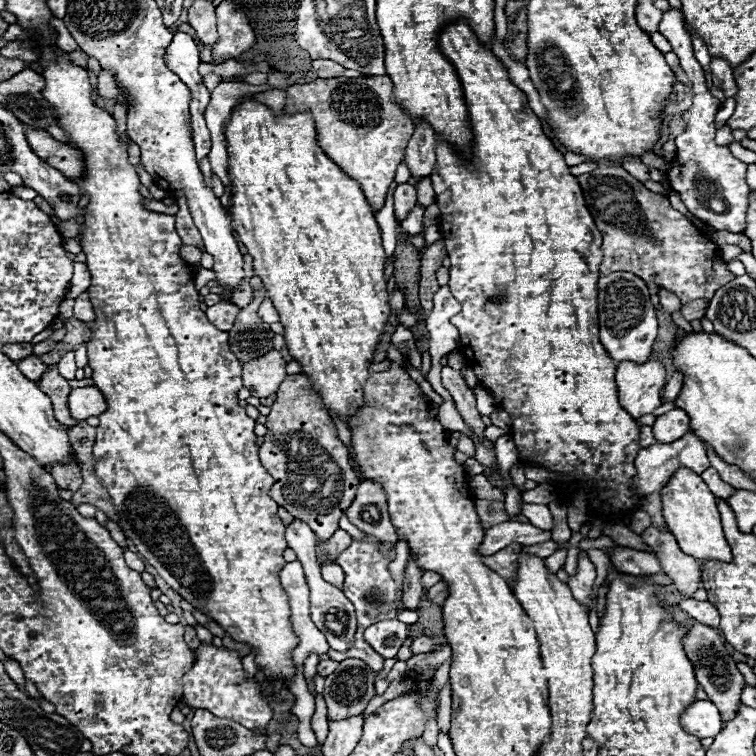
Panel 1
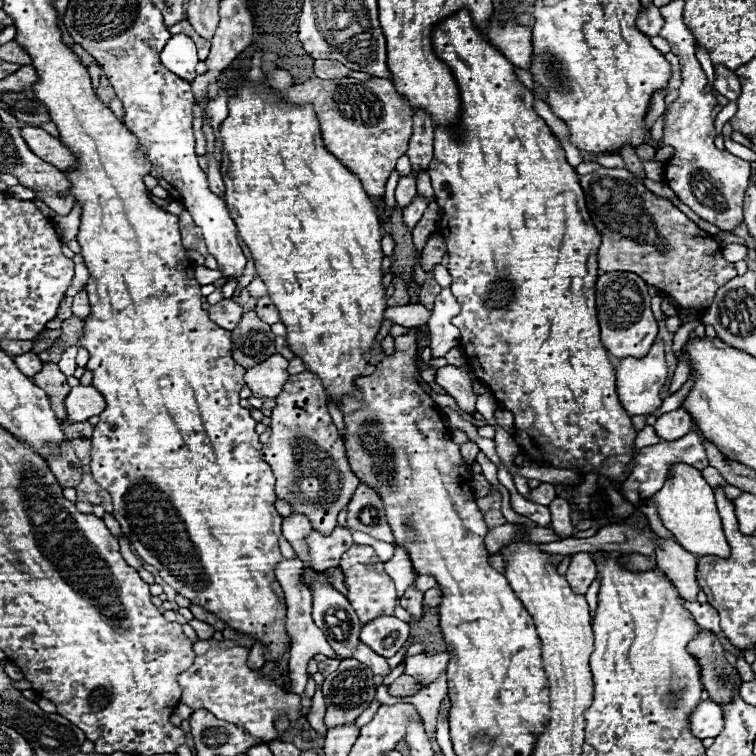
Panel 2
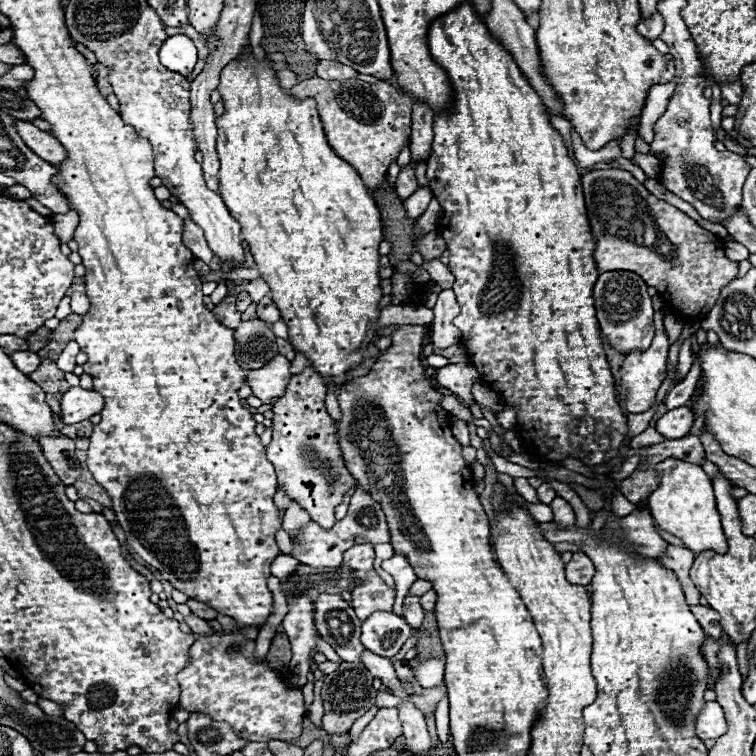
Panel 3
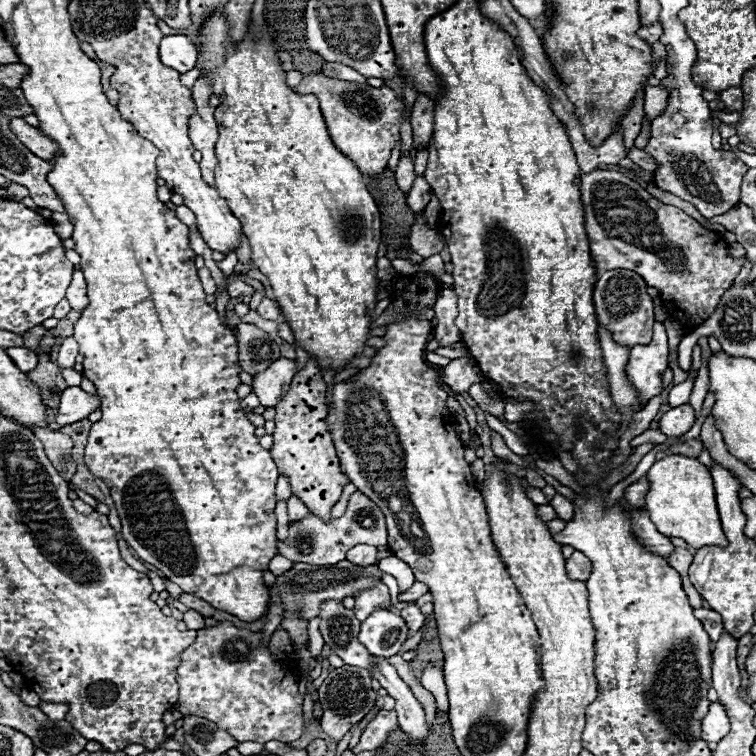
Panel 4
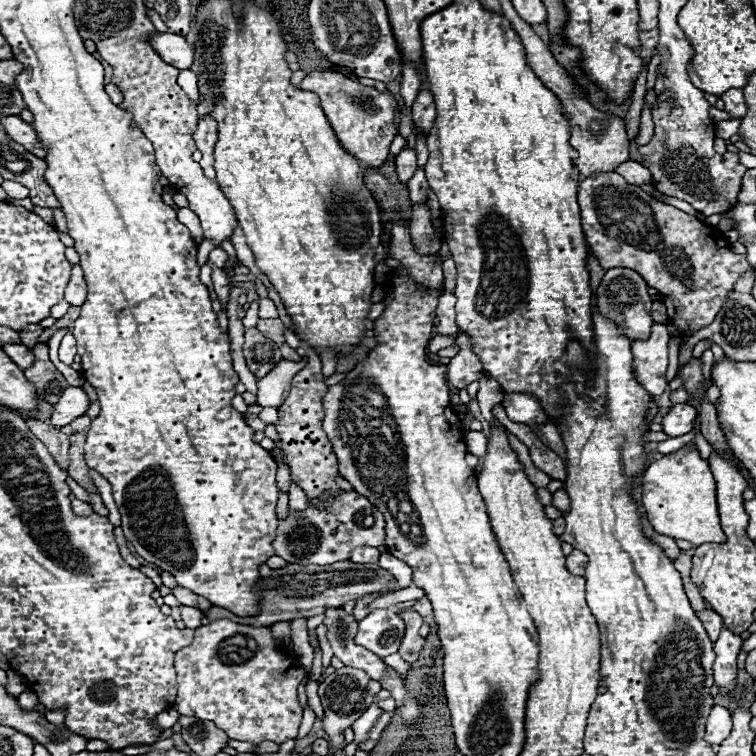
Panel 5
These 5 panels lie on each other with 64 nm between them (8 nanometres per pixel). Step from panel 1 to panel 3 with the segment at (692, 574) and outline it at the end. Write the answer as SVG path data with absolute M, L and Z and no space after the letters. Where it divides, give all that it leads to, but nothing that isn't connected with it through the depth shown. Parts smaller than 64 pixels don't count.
M668 544L666 552L662 552L658 556L658 562L672 570L676 574L676 578L680 580L680 586L684 590L684 596L688 600L688 604L698 604L698 598L700 598L700 592L696 590L694 582L690 580L690 568L694 564L694 552L690 552L688 548L682 548L682 546L674 546L674 544Z

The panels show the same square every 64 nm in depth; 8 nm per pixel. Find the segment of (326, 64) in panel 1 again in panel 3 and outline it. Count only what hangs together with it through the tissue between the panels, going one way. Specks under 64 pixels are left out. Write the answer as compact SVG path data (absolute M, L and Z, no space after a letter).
M320 60L316 64L316 76L324 80L350 80L356 78L356 72L336 61Z

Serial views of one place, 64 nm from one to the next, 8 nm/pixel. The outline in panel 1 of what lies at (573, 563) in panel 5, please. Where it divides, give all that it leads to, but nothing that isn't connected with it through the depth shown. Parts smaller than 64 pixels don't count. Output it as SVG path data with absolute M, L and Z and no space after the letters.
M580 552L578 572L574 576L570 576L568 586L570 586L572 594L574 594L574 598L578 602L582 602L588 612L592 610L592 598L594 598L592 586L594 586L594 580L596 580L596 568L594 568L594 564L588 560L586 552Z

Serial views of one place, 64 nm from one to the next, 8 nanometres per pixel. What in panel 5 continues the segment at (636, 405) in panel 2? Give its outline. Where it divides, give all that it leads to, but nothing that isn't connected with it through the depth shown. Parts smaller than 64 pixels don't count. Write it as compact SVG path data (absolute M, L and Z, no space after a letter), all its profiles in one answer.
M654 323L648 340L632 342L634 376L650 396L660 396L668 386L664 378L668 368L668 340L666 326Z

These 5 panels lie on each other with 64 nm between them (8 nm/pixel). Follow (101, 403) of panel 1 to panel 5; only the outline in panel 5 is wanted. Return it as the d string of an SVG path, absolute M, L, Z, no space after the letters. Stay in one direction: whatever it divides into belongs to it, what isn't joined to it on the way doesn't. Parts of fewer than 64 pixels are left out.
M68 386L64 390L64 394L60 396L58 404L54 406L54 412L52 412L52 424L62 428L70 422L74 422L76 418L84 416L86 410L90 408L90 400L86 396L86 392L82 388L76 388L76 386Z

